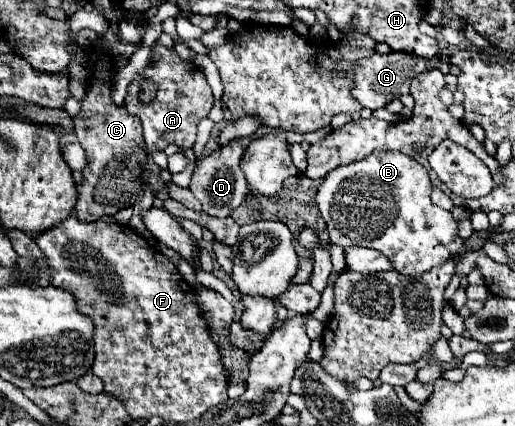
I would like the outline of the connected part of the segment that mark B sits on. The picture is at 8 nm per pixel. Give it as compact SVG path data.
M372 152L362 160L352 164L344 164L334 168L326 174L322 186L318 188L318 208L328 226L330 242L342 248L350 246L364 246L380 250L384 256L390 258L392 266L404 276L418 276L424 274L446 260L450 260L462 246L464 240L458 236L458 220L452 212L438 208L432 200L432 182L428 170L416 162L412 156L402 152Z

